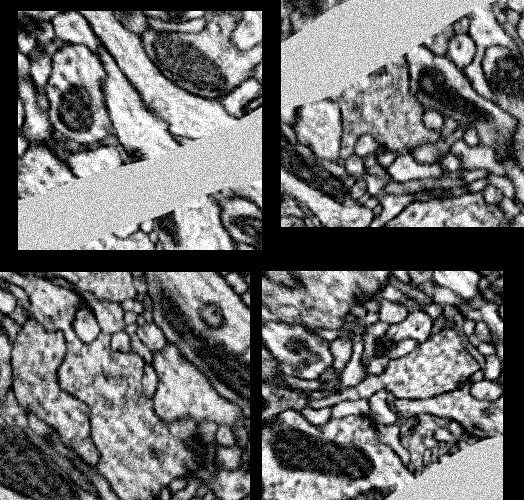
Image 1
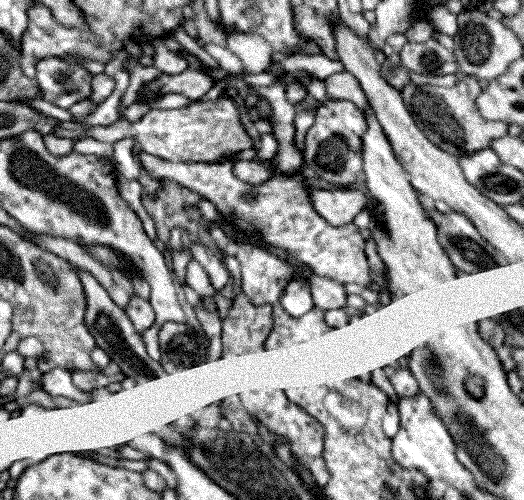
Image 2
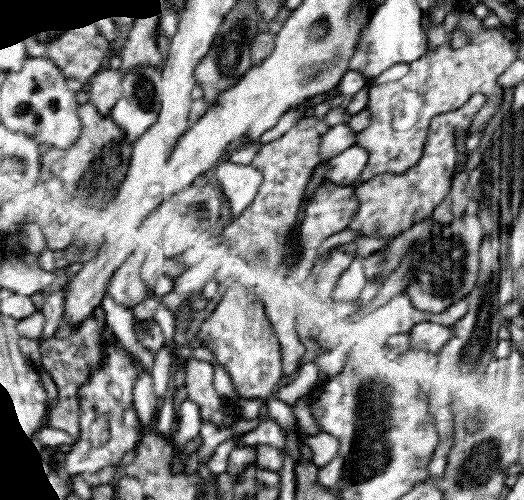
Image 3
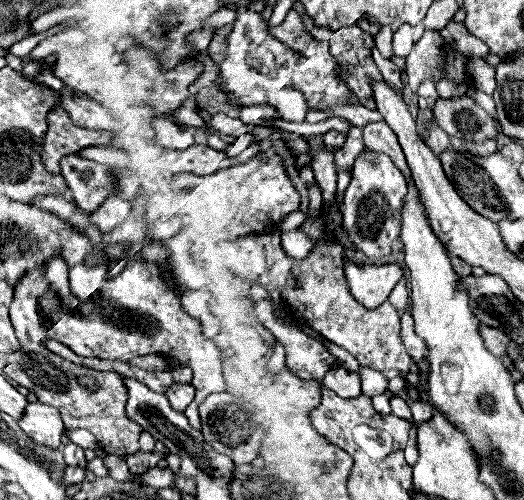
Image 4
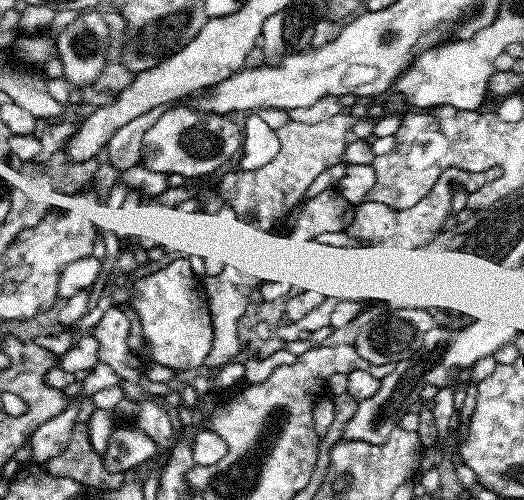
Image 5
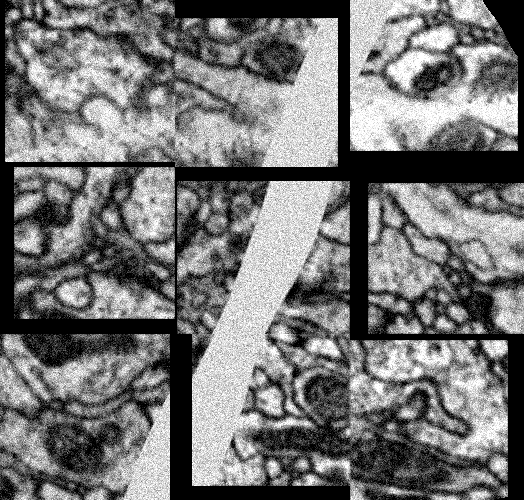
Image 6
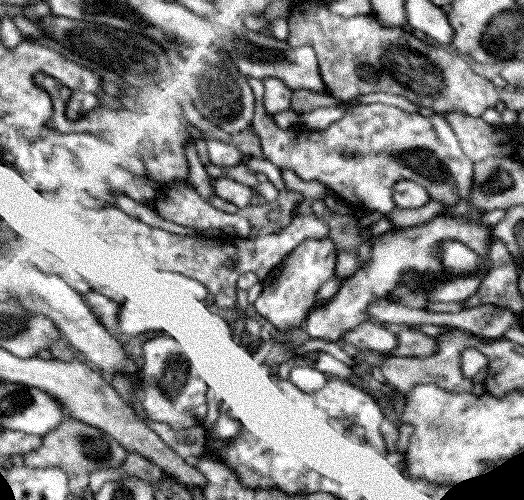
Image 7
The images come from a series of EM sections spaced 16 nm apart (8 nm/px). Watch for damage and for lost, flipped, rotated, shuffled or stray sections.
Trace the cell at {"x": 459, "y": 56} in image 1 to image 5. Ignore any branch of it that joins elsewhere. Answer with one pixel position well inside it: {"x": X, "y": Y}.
{"x": 361, "y": 385}

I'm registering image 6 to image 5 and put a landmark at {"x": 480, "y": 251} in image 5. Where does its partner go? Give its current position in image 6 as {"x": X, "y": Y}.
{"x": 370, "y": 460}

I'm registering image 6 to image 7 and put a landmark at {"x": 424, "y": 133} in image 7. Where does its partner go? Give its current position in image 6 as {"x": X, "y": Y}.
{"x": 54, "y": 379}

